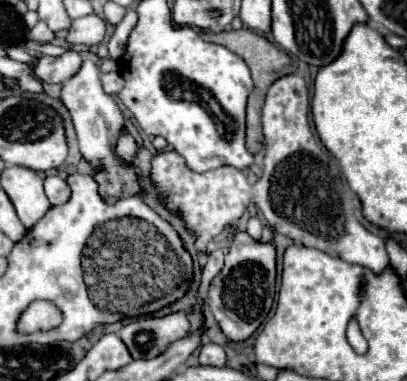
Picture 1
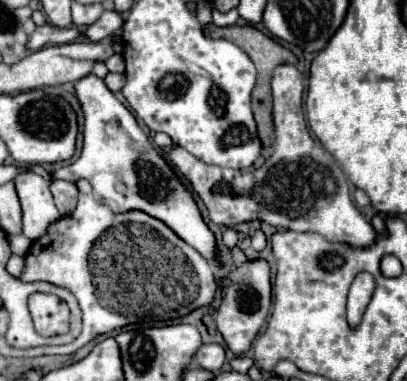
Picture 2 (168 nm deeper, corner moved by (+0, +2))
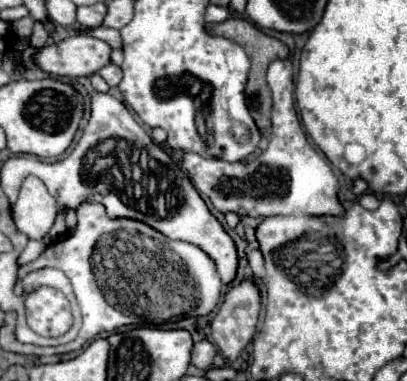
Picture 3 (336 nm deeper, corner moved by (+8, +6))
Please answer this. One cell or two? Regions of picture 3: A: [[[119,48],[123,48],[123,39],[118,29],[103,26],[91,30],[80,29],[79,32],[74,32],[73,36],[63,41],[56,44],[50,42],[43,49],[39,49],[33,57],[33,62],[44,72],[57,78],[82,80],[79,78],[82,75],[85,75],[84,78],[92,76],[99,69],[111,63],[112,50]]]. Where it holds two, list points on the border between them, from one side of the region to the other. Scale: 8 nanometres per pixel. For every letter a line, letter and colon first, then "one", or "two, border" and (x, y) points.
A: two, border (79, 32), (100, 38), (112, 49)

